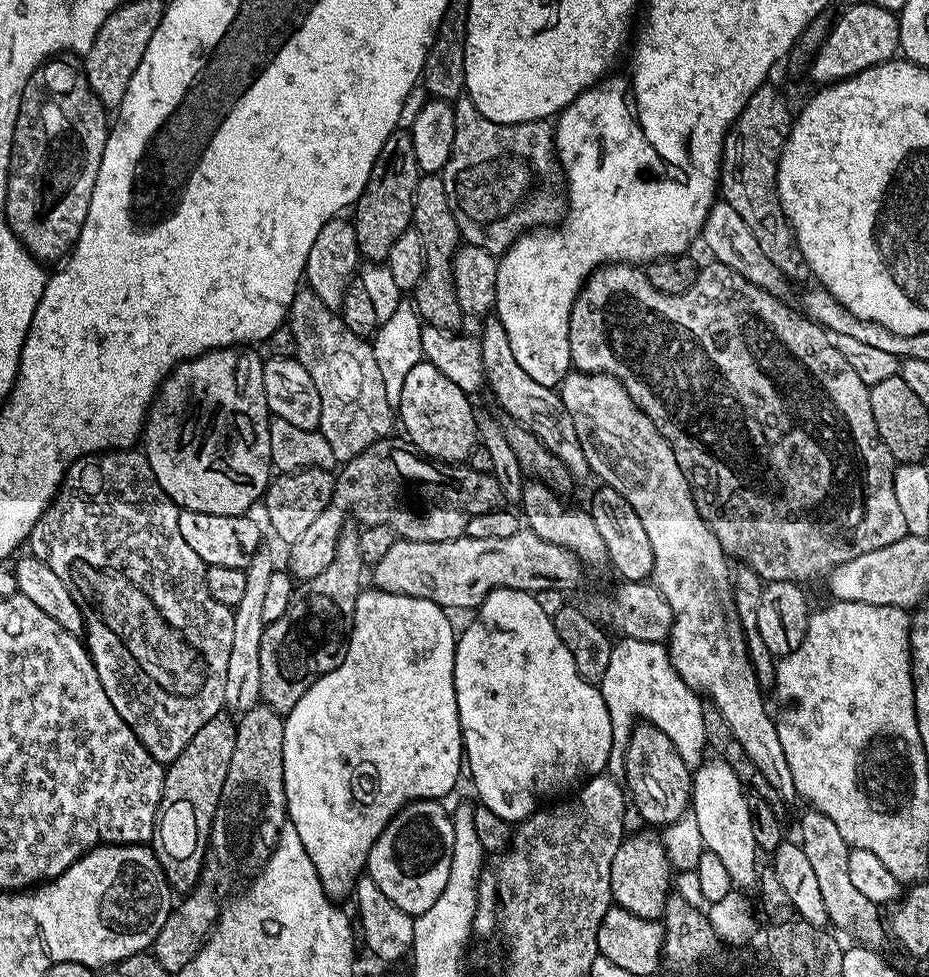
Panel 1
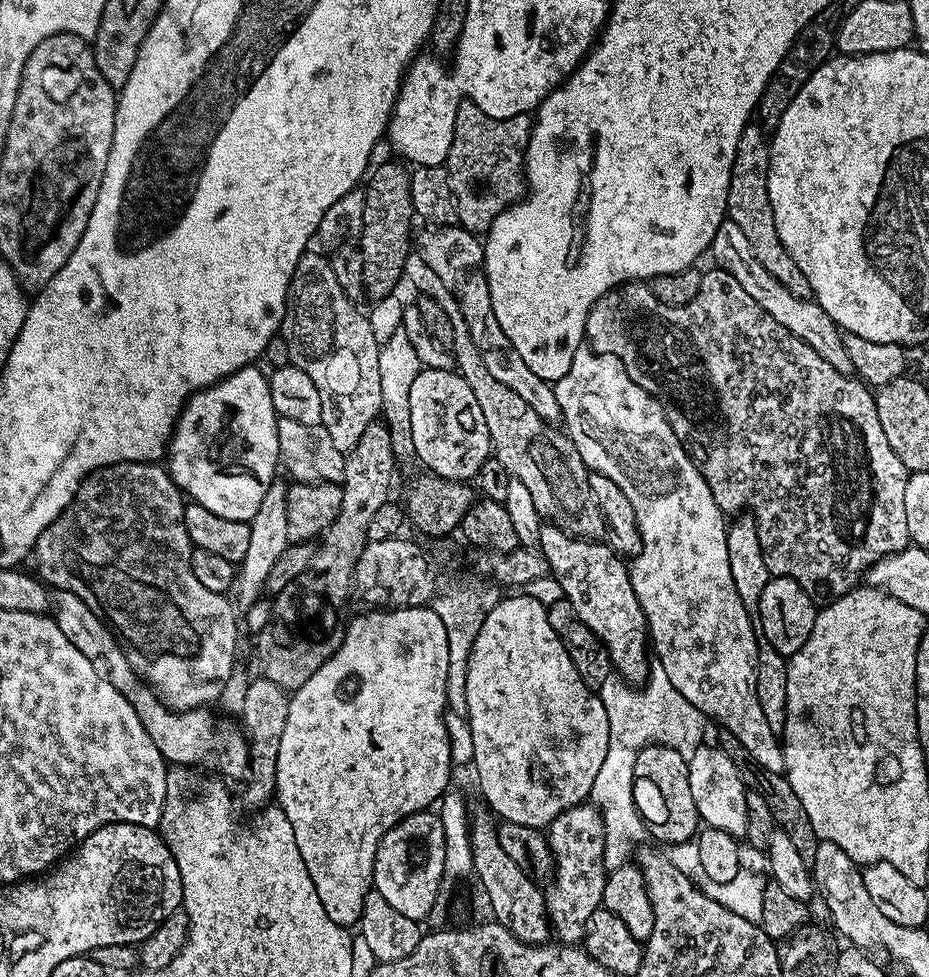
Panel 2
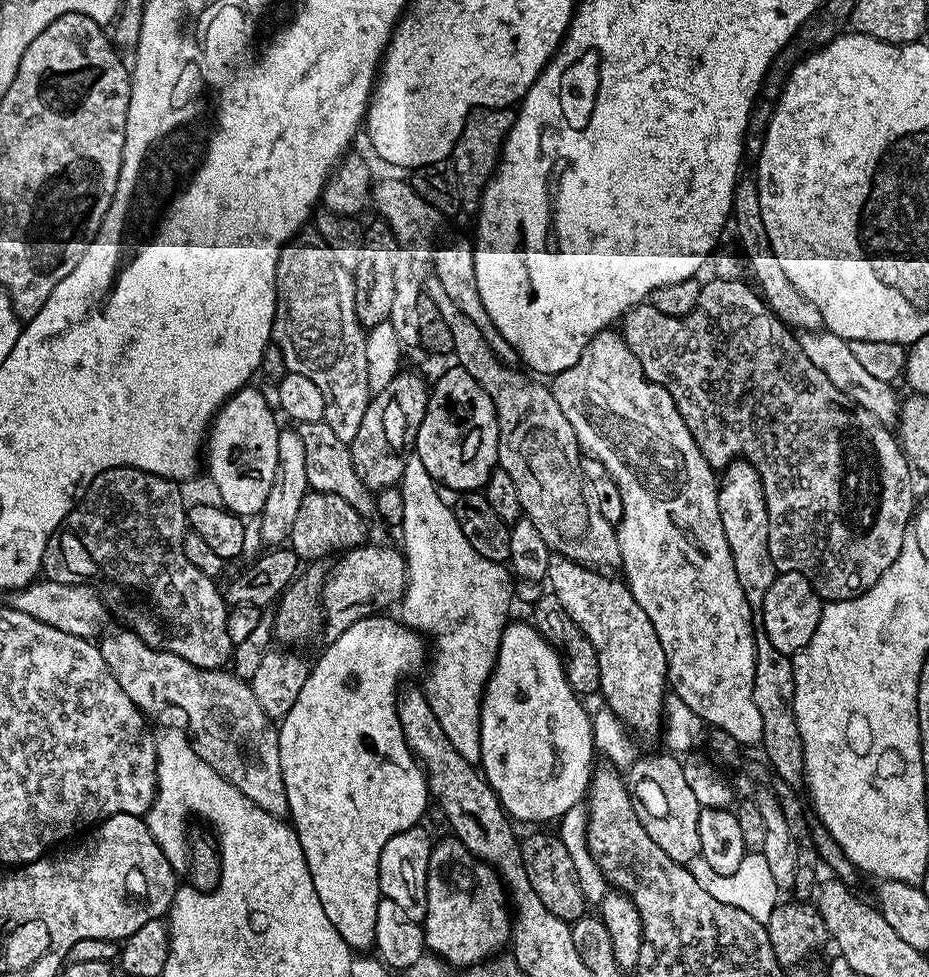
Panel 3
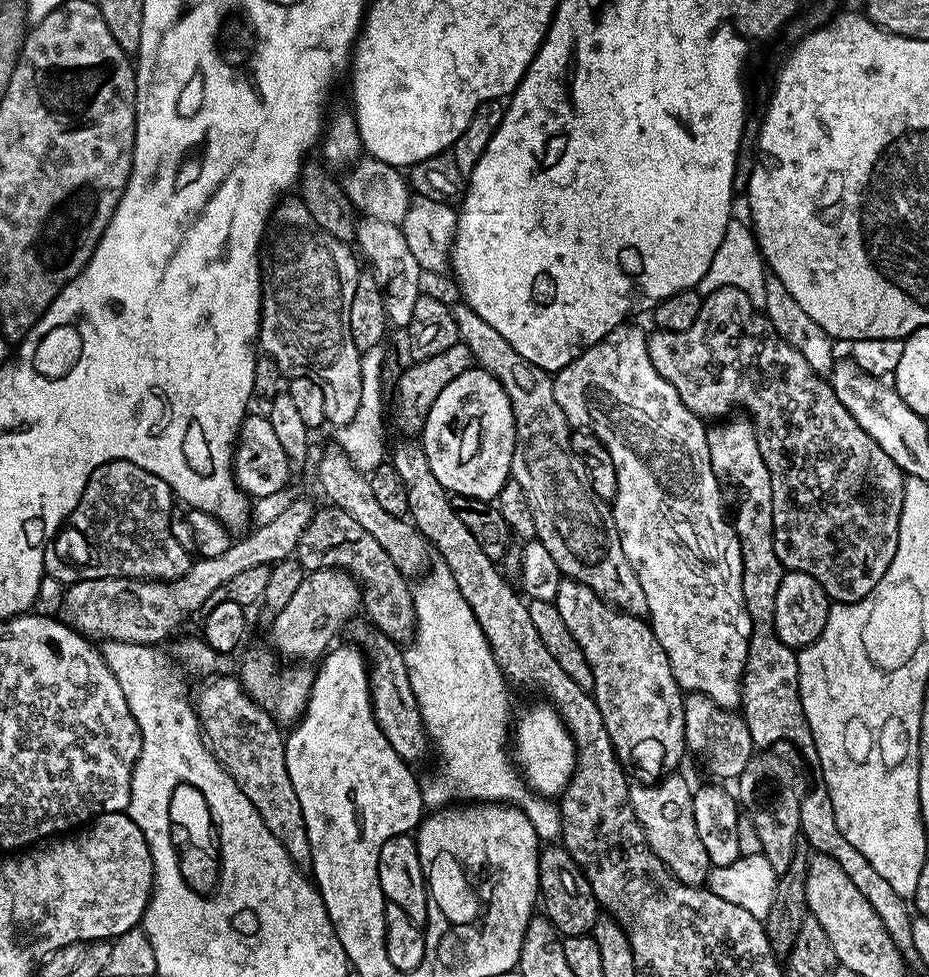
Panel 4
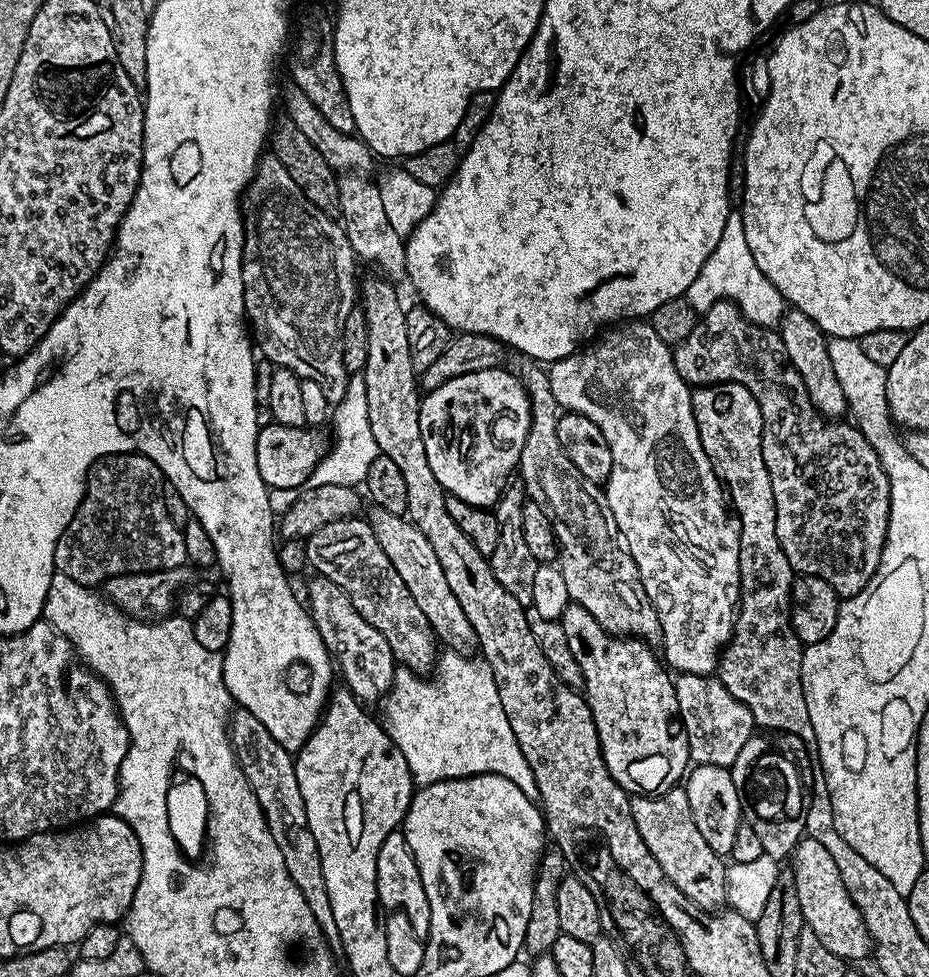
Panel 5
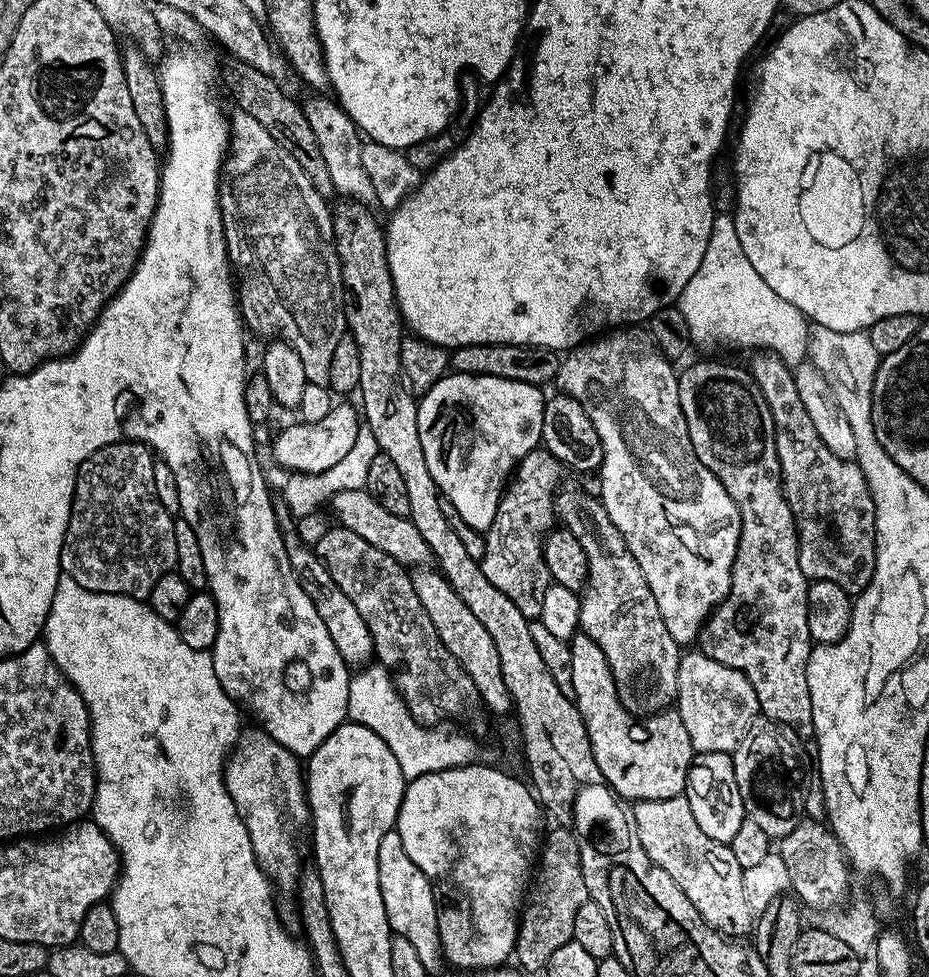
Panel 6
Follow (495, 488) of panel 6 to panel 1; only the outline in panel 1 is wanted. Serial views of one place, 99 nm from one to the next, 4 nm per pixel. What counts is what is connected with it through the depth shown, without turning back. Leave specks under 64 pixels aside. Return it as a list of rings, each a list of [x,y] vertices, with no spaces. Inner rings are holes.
[[[427,362],[414,366],[406,376],[402,387],[401,402],[398,407],[398,420],[404,423],[404,432],[409,436],[411,447],[415,451],[433,459],[443,460],[446,464],[458,464],[469,459],[472,449],[477,447],[476,431],[477,409],[472,409],[469,393],[462,391],[445,374]]]

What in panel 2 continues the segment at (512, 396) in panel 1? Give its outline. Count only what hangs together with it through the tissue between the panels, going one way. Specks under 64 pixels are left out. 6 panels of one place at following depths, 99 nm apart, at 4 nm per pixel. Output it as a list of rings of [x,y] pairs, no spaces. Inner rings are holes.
[[[483,271],[469,272],[464,277],[458,288],[458,299],[460,313],[466,322],[466,330],[470,330],[470,338],[474,338],[474,346],[478,346],[482,366],[486,366],[486,370],[490,370],[490,375],[498,378],[502,386],[518,394],[518,398],[522,398],[522,402],[529,404],[543,420],[559,421],[561,415],[555,387],[549,381],[538,378],[538,374],[534,374],[534,370],[530,370],[530,366],[522,362],[518,350],[514,350],[514,342],[506,338],[506,333],[502,331],[502,326],[494,314],[494,302],[490,302],[490,286]]]

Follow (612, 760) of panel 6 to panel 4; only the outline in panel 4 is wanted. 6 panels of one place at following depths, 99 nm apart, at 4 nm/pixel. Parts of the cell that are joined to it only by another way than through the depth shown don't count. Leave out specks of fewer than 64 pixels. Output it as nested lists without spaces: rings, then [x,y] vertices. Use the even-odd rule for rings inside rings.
[[[567,578],[561,579],[558,586],[558,594],[554,601],[558,614],[562,614],[562,622],[566,622],[566,627],[570,629],[570,634],[574,634],[574,642],[582,646],[582,654],[586,654],[586,662],[590,662],[590,670],[594,674],[594,686],[590,689],[593,696],[596,697],[598,710],[602,710],[602,722],[606,722],[606,734],[610,734],[610,742],[616,751],[616,758],[624,765],[625,769],[636,771],[635,779],[640,782],[655,782],[663,780],[665,776],[675,773],[680,764],[680,759],[686,756],[686,745],[684,742],[684,697],[685,693],[678,686],[674,674],[670,670],[670,662],[666,658],[666,650],[658,642],[654,634],[651,623],[647,619],[639,616],[632,616],[628,612],[623,612],[621,608],[616,608],[613,604],[607,604],[590,586],[586,586],[577,580]]]

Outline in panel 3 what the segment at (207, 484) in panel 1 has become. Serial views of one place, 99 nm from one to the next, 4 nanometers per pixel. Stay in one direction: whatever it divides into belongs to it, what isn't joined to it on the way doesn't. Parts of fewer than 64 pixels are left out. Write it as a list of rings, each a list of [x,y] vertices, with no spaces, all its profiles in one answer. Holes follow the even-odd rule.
[[[242,387],[228,397],[212,417],[206,433],[206,468],[208,464],[208,476],[220,495],[219,503],[241,518],[263,510],[278,467],[278,438],[282,431],[281,425],[276,425],[277,413],[264,405],[263,394],[252,387]]]

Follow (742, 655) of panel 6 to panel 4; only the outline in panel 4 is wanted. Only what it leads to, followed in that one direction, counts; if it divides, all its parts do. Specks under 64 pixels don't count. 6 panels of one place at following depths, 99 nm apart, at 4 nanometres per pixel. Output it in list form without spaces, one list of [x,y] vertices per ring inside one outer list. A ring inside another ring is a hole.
[[[724,418],[708,428],[710,462],[721,485],[736,488],[740,501],[736,504],[734,527],[742,550],[742,590],[750,614],[752,635],[748,638],[748,657],[744,663],[744,679],[740,685],[740,707],[753,745],[772,750],[785,740],[809,762],[818,758],[810,726],[800,701],[797,653],[778,638],[774,630],[774,598],[785,574],[772,541],[772,487],[770,470],[758,446],[756,428],[751,419]]]

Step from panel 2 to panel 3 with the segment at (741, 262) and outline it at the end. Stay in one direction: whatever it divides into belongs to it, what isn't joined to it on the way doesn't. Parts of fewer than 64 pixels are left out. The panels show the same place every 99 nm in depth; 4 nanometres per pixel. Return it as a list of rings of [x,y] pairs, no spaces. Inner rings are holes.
[[[827,330],[800,332],[798,339],[806,358],[810,358],[810,362],[814,362],[814,366],[818,366],[818,370],[822,370],[822,374],[826,374],[826,378],[830,378],[830,382],[834,382],[834,386],[838,386],[838,390],[843,394],[845,401],[851,402],[857,408],[866,410],[885,426],[892,426],[897,423],[901,401],[898,396],[896,400],[895,387],[886,382],[878,382],[878,378],[873,378],[858,363],[858,358],[854,358],[854,350],[849,341],[838,338],[838,334]]]

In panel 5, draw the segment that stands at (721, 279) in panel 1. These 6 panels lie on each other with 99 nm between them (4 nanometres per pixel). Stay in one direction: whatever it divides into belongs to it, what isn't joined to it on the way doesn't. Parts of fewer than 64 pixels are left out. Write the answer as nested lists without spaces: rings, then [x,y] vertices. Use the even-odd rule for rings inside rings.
[[[719,300],[710,306],[710,310],[697,319],[694,330],[690,330],[690,338],[675,345],[672,358],[678,374],[689,386],[733,382],[752,386],[755,385],[756,376],[772,376],[772,384],[758,388],[758,399],[765,413],[780,412],[777,420],[767,421],[767,442],[762,446],[766,470],[774,490],[778,542],[793,573],[817,576],[822,578],[822,582],[830,582],[837,596],[857,596],[863,588],[867,588],[880,565],[890,518],[890,486],[886,470],[876,453],[877,445],[851,423],[833,422],[821,416],[810,402],[806,386],[802,386],[802,378],[798,378],[792,369],[779,331],[750,322],[741,316],[739,306],[731,300]]]

